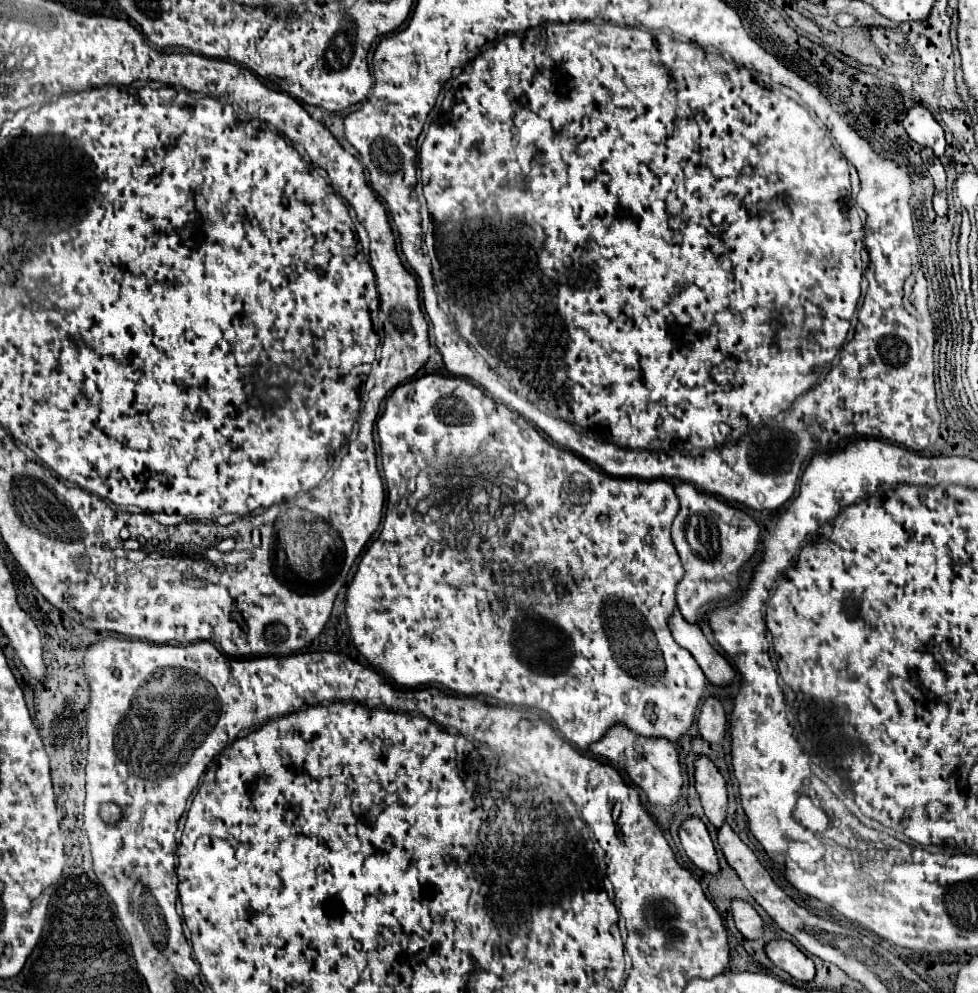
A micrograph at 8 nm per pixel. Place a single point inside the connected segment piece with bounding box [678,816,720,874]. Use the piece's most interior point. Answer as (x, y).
(695, 839)

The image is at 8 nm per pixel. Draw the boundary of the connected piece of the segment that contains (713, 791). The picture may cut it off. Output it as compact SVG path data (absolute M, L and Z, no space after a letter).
M698 756L694 760L694 780L696 780L696 792L700 796L704 814L714 826L720 826L726 816L726 782L714 762L706 756Z

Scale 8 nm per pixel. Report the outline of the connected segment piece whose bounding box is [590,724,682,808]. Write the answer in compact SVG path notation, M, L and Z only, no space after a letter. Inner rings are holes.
M614 724L598 742L594 742L590 746L590 752L616 764L616 766L624 766L630 780L646 792L648 800L654 806L668 808L668 806L678 804L680 790L682 790L682 774L680 774L680 762L678 762L676 746L670 740L646 738L646 736L640 736L632 730L628 730L624 724Z

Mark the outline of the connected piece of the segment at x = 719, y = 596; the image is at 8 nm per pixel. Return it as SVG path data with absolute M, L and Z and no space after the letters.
M682 482L674 490L680 500L680 512L672 524L672 542L684 566L684 578L676 586L676 602L682 616L694 624L704 604L722 602L738 590L738 570L754 556L760 542L760 528L740 508L698 492L692 484Z

